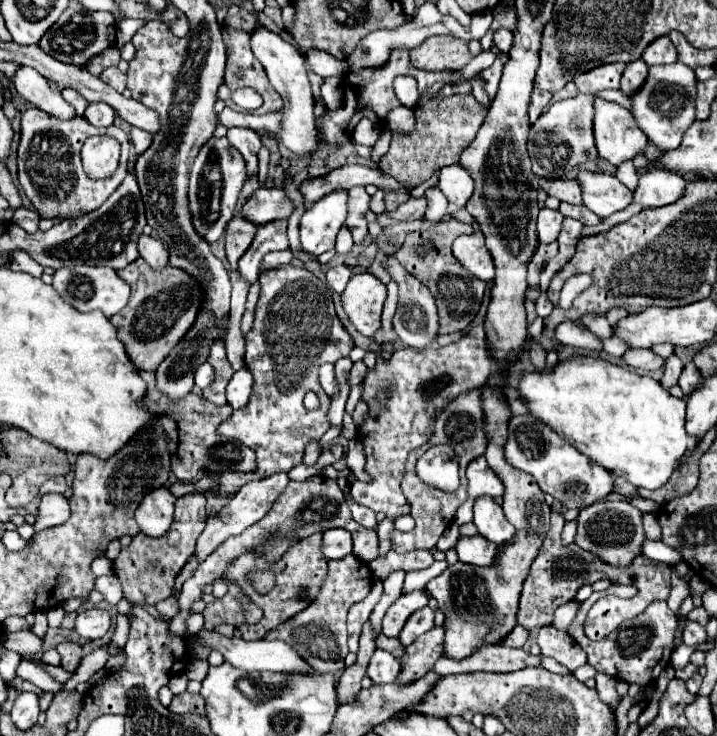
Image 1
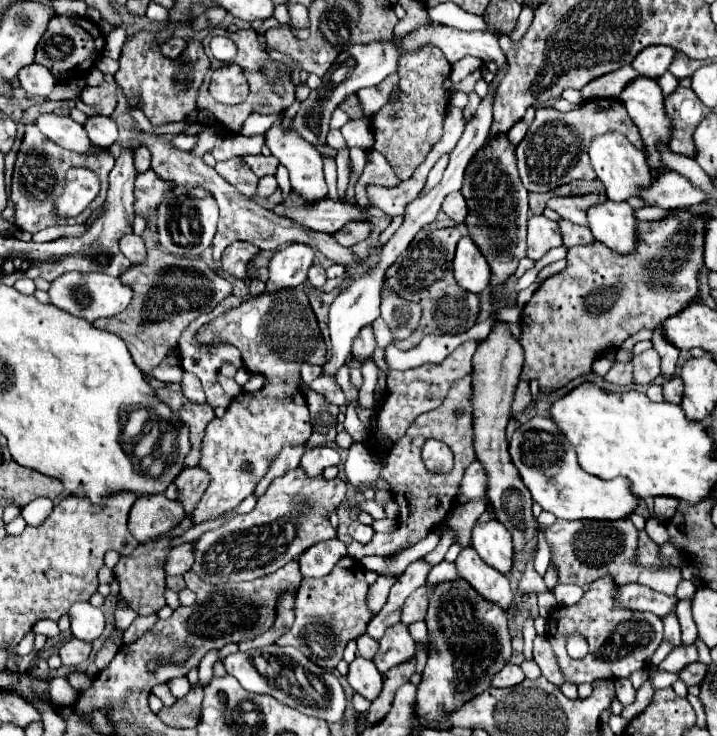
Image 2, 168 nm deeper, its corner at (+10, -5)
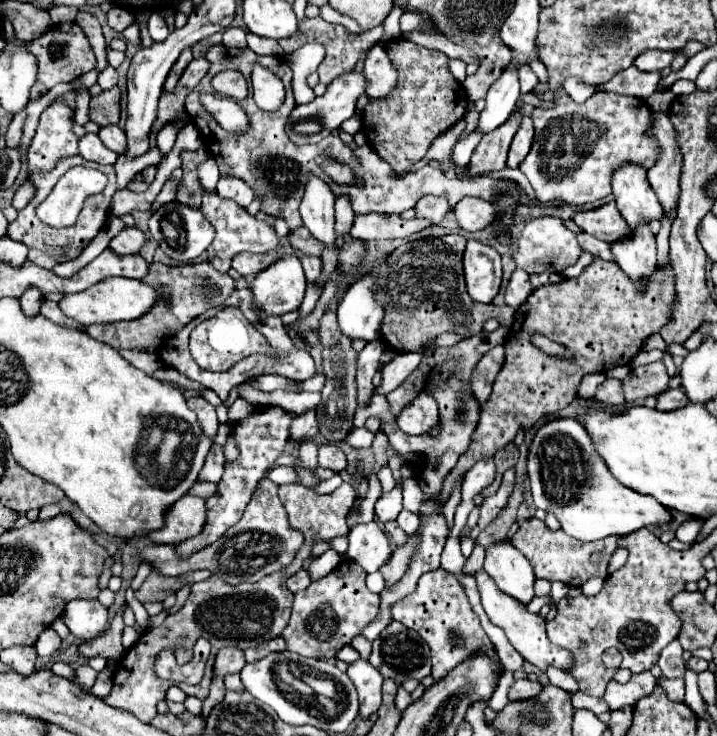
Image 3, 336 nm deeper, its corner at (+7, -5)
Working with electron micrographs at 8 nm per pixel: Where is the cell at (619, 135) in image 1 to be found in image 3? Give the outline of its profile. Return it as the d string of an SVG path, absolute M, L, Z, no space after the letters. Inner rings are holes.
M631 161L627 165L619 165L619 169L611 175L611 187L617 209L627 225L635 227L639 221L661 219L663 207L647 181L643 165L635 165Z

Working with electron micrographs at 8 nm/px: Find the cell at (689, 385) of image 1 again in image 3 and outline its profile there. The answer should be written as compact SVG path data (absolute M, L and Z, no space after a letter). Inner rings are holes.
M667 389L657 397L657 409L661 411L671 411L671 409L681 409L689 403L685 393L681 389Z

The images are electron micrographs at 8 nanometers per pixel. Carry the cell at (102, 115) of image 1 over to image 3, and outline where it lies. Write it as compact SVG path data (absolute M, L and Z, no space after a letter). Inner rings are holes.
M105 125L99 129L99 139L103 141L105 147L109 147L115 153L123 153L125 151L125 133L117 127L117 125Z

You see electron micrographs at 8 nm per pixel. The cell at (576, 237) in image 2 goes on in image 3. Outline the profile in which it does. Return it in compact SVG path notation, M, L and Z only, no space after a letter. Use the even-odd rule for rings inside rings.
M577 233L577 239L579 239L579 245L581 245L583 251L587 251L591 255L597 255L601 259L613 261L613 253L611 253L611 249L605 241L599 241L599 239L595 239L593 235L587 235L587 233Z

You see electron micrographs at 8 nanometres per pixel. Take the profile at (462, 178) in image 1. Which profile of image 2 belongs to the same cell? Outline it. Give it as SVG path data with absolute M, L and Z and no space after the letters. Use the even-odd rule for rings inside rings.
M456 191L456 193L450 193L446 199L444 199L444 203L442 203L442 211L454 221L454 223L464 223L464 219L466 219L466 215L468 215L468 207L466 207L466 199L462 197L462 193L460 191Z

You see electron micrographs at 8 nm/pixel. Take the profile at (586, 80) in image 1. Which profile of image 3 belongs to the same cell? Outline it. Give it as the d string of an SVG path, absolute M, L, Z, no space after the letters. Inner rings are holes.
M631 65L629 69L625 69L623 73L617 73L611 81L599 85L597 89L647 99L651 93L657 91L659 81L661 81L661 73L657 73L657 71L655 73L645 73L645 71L639 71Z

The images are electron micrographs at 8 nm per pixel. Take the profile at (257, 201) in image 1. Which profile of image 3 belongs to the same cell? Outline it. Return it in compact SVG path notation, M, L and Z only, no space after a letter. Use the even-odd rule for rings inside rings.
M365 213L355 215L349 237L353 239L395 239L395 237L409 237L425 227L429 227L431 221L423 219L411 219L403 221L399 215L383 215L383 213Z

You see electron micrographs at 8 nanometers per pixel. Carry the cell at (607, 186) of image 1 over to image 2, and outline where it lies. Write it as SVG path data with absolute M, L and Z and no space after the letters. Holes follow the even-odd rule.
M606 201L604 205L596 205L588 211L588 227L594 233L596 241L608 245L608 249L612 249L618 255L630 255L636 245L640 243L638 239L638 221L634 215L634 207L628 203L614 203L614 201Z

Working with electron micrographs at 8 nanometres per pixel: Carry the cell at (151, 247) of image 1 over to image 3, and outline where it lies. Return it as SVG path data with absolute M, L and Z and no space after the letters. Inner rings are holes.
M125 227L117 237L111 239L109 247L121 255L131 255L131 253L139 253L143 243L145 243L145 235L137 227Z

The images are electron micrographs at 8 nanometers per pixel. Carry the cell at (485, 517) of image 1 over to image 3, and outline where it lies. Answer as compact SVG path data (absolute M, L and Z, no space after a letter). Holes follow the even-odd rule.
M509 539L487 547L483 569L495 579L503 593L515 597L521 603L529 603L533 599L533 567L525 555L511 545Z

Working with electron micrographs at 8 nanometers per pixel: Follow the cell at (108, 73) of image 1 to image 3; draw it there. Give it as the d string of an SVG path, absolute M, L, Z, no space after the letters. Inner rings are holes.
M117 85L107 91L101 91L99 95L91 97L89 119L95 121L99 127L109 123L119 123L119 111L121 111L119 101L121 101L121 91Z

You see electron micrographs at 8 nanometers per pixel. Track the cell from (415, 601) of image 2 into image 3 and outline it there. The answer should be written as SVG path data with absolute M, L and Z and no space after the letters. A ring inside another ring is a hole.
M445 569L425 573L419 579L417 589L393 605L393 619L417 631L427 641L427 645L431 647L431 659L433 659L431 675L435 681L445 677L447 671L451 671L455 665L459 665L461 661L465 661L469 655L477 651L483 651L489 657L497 659L497 653L489 637L481 629L479 619L473 613L461 585Z

